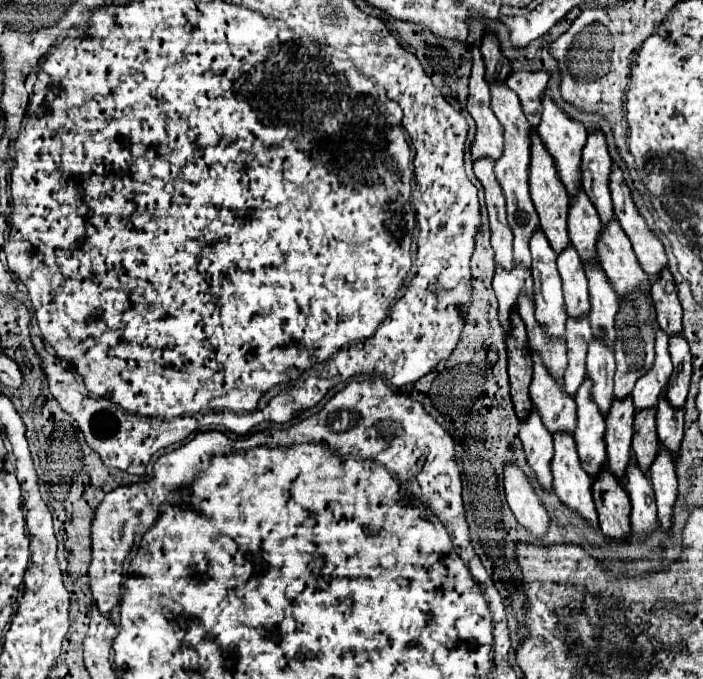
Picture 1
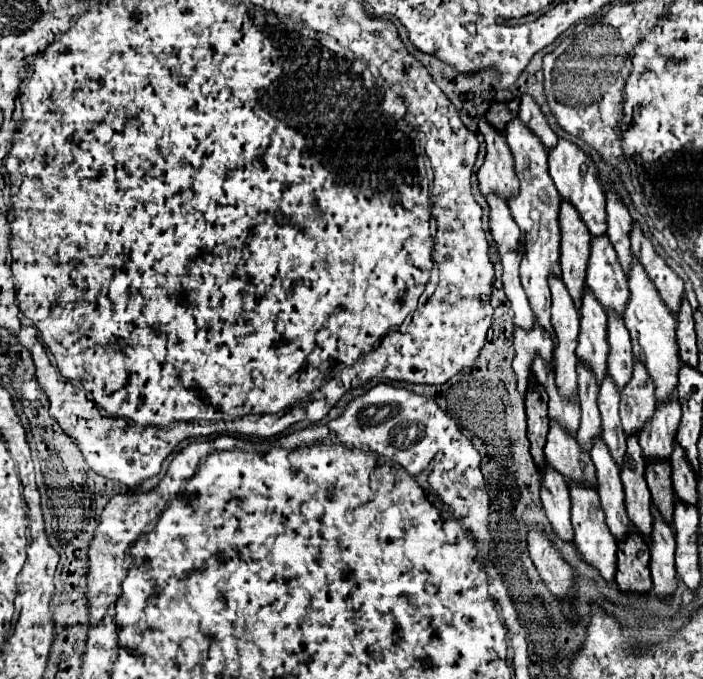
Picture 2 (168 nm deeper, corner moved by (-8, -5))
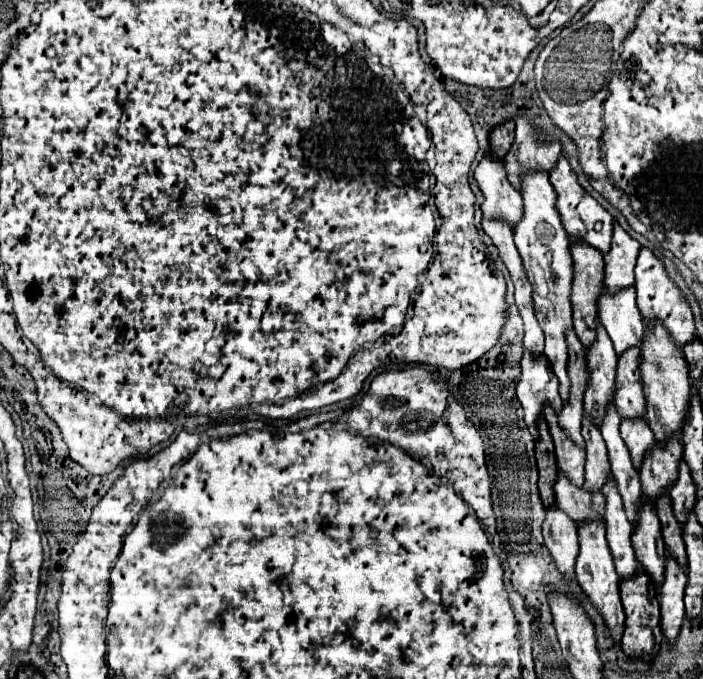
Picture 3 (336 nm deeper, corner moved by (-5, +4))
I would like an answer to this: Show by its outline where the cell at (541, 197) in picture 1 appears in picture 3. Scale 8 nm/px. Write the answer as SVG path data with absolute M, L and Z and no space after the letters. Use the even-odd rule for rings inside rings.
M587 244L571 246L571 254L575 268L571 292L573 324L583 348L587 348L595 340L595 318L599 318L595 302L599 302L599 290L603 290L603 256Z

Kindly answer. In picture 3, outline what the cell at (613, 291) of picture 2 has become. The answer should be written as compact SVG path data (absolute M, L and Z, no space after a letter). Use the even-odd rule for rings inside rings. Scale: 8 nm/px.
M605 288L599 298L599 320L605 326L613 348L623 354L627 348L639 348L645 334L645 324L635 304L635 288L609 294Z

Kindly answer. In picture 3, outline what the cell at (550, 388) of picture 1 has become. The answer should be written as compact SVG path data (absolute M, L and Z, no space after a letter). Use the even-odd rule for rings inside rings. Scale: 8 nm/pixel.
M559 474L555 484L555 496L559 502L559 508L569 518L575 518L577 526L583 522L583 518L603 518L603 494L601 492L585 492L583 488L573 486L563 474Z

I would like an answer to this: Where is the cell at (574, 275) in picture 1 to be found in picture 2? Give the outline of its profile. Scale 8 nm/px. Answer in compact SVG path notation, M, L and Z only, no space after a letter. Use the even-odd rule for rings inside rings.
M584 287L578 313L580 313L580 335L576 355L584 363L588 363L588 367L594 371L600 383L606 375L606 357L608 357L606 311L588 287Z

